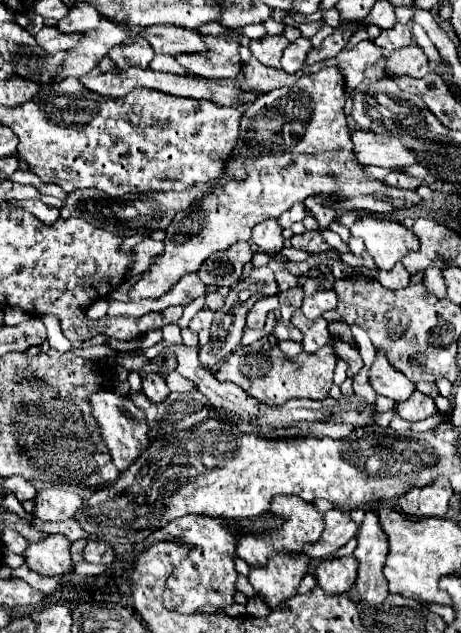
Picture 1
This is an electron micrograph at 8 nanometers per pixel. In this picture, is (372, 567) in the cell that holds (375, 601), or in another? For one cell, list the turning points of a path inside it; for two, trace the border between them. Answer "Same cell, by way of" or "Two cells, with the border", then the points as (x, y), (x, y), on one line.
Same cell, by way of (371, 584)

